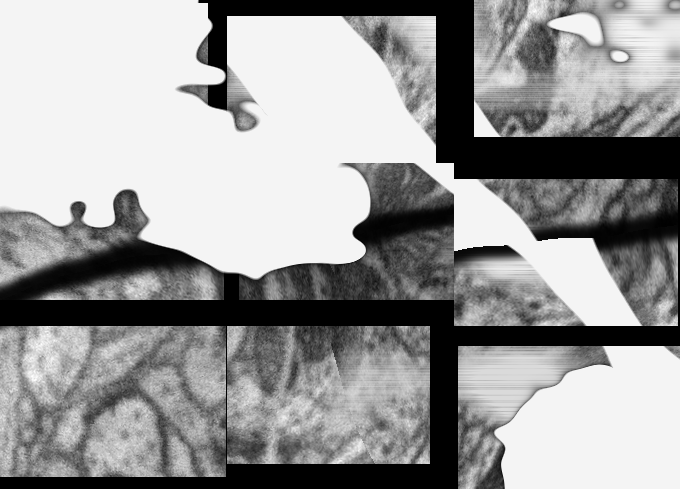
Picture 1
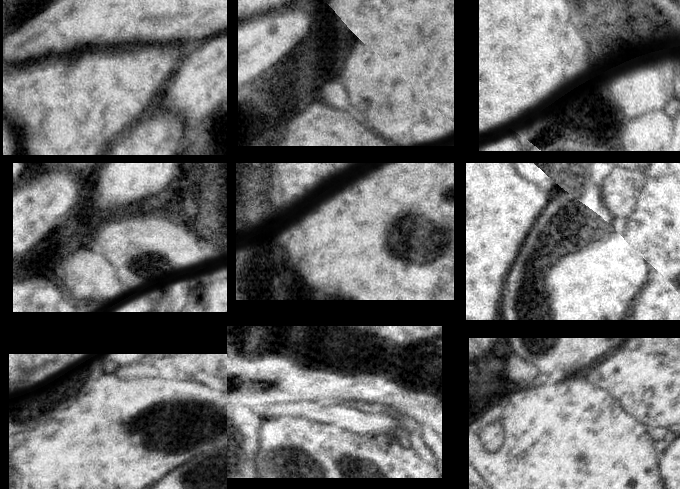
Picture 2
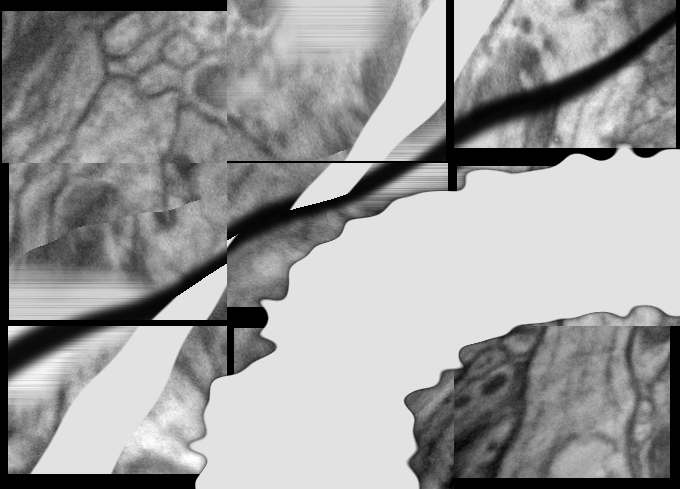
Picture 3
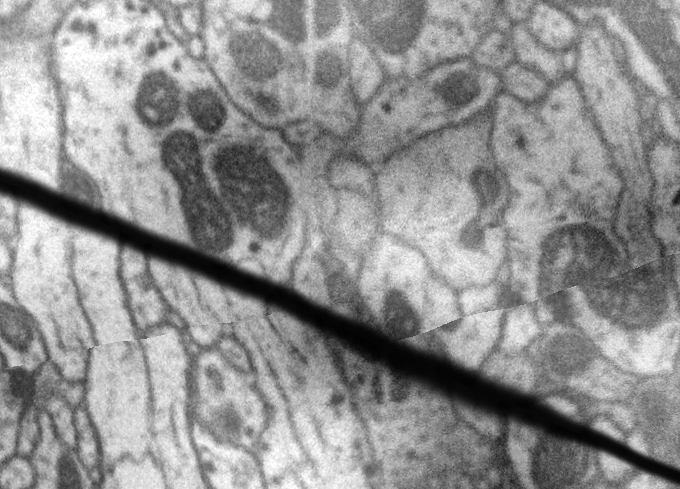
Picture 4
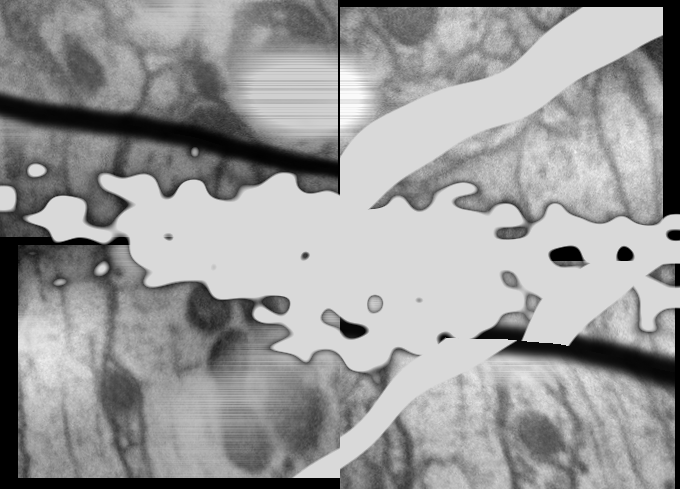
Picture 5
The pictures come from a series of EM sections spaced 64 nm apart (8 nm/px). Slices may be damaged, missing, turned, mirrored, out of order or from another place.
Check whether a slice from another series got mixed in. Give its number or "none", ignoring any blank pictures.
2

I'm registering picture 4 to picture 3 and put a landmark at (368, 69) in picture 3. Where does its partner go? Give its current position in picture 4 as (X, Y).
(274, 98)

